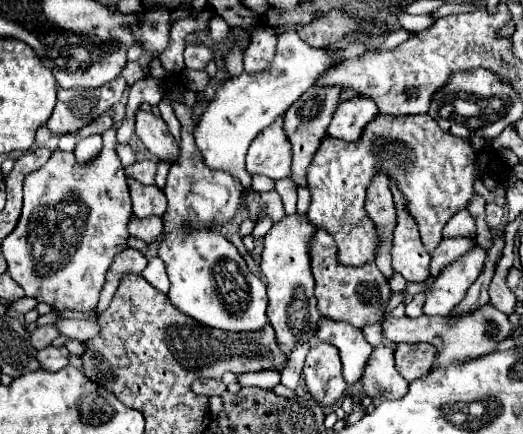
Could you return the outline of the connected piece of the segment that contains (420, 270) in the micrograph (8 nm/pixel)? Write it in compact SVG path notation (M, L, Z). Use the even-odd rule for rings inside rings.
M390 180L390 190L394 196L394 208L398 216L398 226L394 230L394 248L392 248L392 268L398 270L406 282L424 282L428 278L430 254L424 250L416 220L408 216L404 208L404 196L396 190L396 182Z

